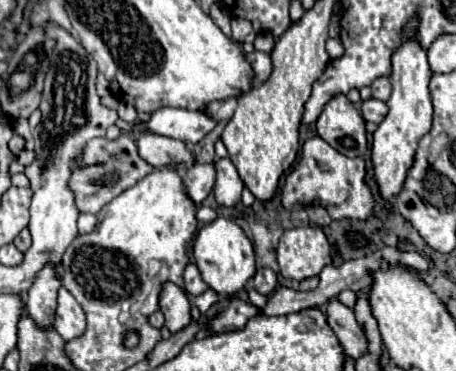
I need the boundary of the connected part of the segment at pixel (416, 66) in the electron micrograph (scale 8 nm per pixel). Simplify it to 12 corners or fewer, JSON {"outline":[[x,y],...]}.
{"outline":[[414,38],[392,56],[388,114],[372,134],[386,208],[432,128],[430,66]]}

